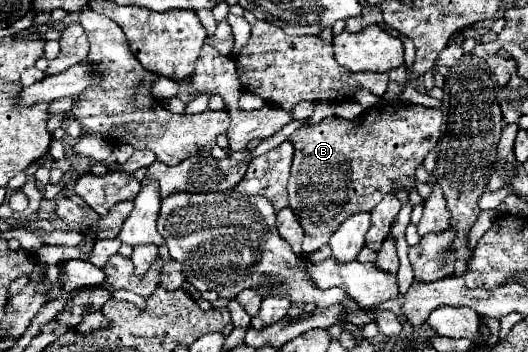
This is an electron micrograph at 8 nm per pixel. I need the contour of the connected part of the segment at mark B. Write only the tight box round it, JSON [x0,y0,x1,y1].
[287,101,443,253]

